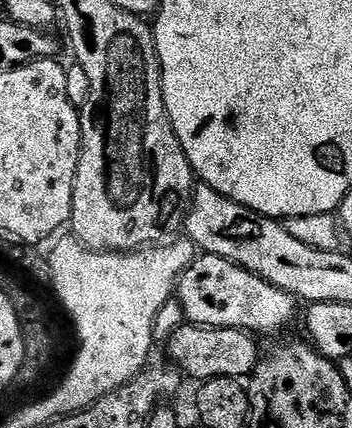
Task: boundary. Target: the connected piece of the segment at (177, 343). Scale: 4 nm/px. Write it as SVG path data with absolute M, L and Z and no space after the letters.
M183 323L167 342L169 357L186 378L194 377L197 383L216 377L245 379L252 374L259 360L258 338L241 329L208 329L206 325Z

